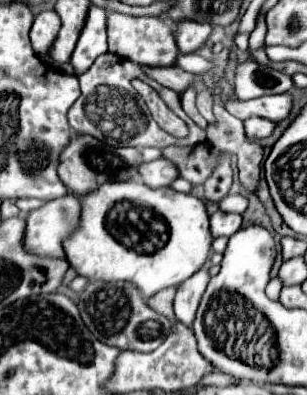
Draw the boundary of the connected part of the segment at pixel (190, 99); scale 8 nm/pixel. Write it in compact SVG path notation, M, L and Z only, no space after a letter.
M190 87L181 95L182 108L185 109L185 113L201 127L201 129L207 129L207 121L201 117L201 113L197 111L196 105L197 92L194 87Z

